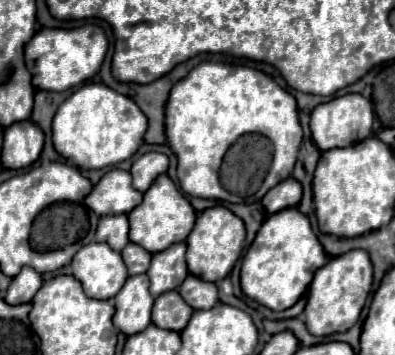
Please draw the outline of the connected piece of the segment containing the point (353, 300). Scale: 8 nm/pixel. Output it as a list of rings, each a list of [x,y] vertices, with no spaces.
[[[350,250],[346,254],[330,258],[330,262],[314,274],[314,280],[308,290],[308,302],[304,308],[304,322],[308,332],[314,336],[326,336],[352,328],[360,318],[370,290],[372,262],[366,250]]]

